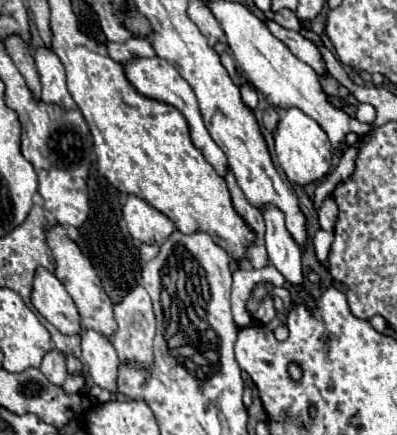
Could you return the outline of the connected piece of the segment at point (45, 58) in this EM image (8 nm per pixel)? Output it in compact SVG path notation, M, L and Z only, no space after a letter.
M42 46L34 54L34 64L36 64L38 76L40 76L40 84L42 84L40 98L44 102L58 104L66 110L74 108L76 104L66 88L66 72L64 72L60 58L50 48Z

